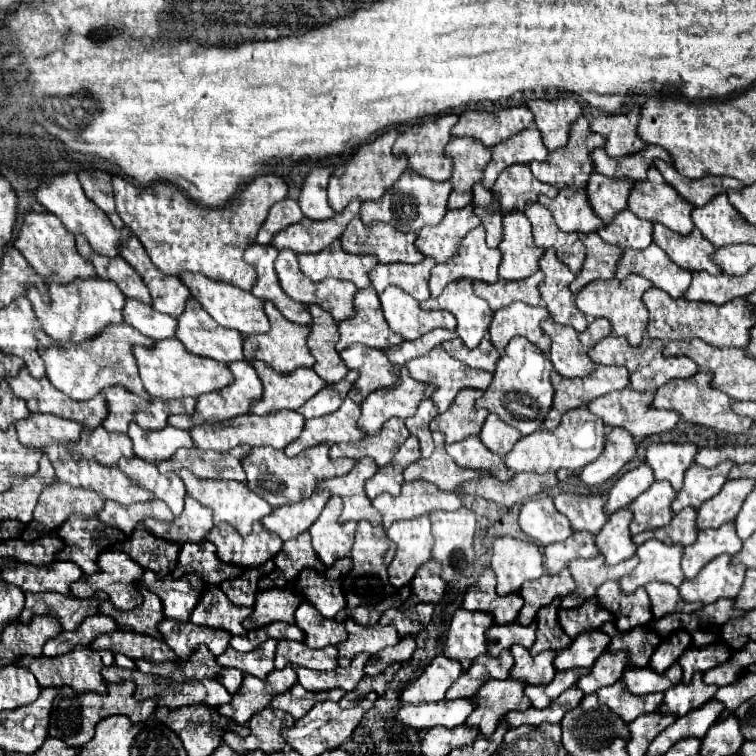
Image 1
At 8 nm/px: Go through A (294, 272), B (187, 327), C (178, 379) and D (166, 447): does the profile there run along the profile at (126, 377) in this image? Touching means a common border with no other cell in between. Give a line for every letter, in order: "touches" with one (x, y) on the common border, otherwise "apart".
A: apart
B: apart
C: touches (137, 364)
D: apart

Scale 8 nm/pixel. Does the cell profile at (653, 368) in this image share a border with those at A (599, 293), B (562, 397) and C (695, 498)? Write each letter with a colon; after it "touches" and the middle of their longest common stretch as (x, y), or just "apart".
A: touches (627, 340)
B: touches (617, 365)
C: apart

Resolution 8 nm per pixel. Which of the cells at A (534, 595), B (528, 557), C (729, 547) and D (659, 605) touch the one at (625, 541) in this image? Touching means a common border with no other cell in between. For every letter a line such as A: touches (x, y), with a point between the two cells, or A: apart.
A: apart
B: apart
C: apart
D: apart

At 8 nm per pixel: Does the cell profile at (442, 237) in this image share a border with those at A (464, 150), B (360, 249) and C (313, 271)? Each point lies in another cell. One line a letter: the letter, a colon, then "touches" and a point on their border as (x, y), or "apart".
A: touches (458, 208)
B: touches (416, 247)
C: apart

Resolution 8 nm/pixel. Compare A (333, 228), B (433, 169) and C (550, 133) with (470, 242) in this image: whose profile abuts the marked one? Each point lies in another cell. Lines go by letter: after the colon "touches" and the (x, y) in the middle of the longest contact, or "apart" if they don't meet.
A: apart
B: apart
C: apart

